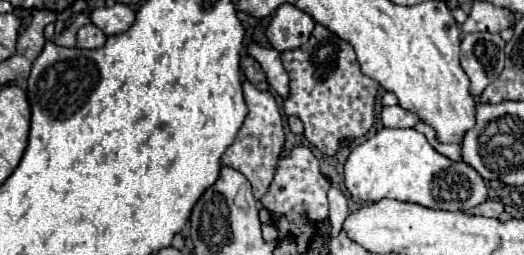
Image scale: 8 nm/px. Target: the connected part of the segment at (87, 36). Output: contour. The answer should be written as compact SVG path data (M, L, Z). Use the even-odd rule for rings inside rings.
M92 23L84 25L76 33L76 47L80 49L98 49L106 43L106 35Z

